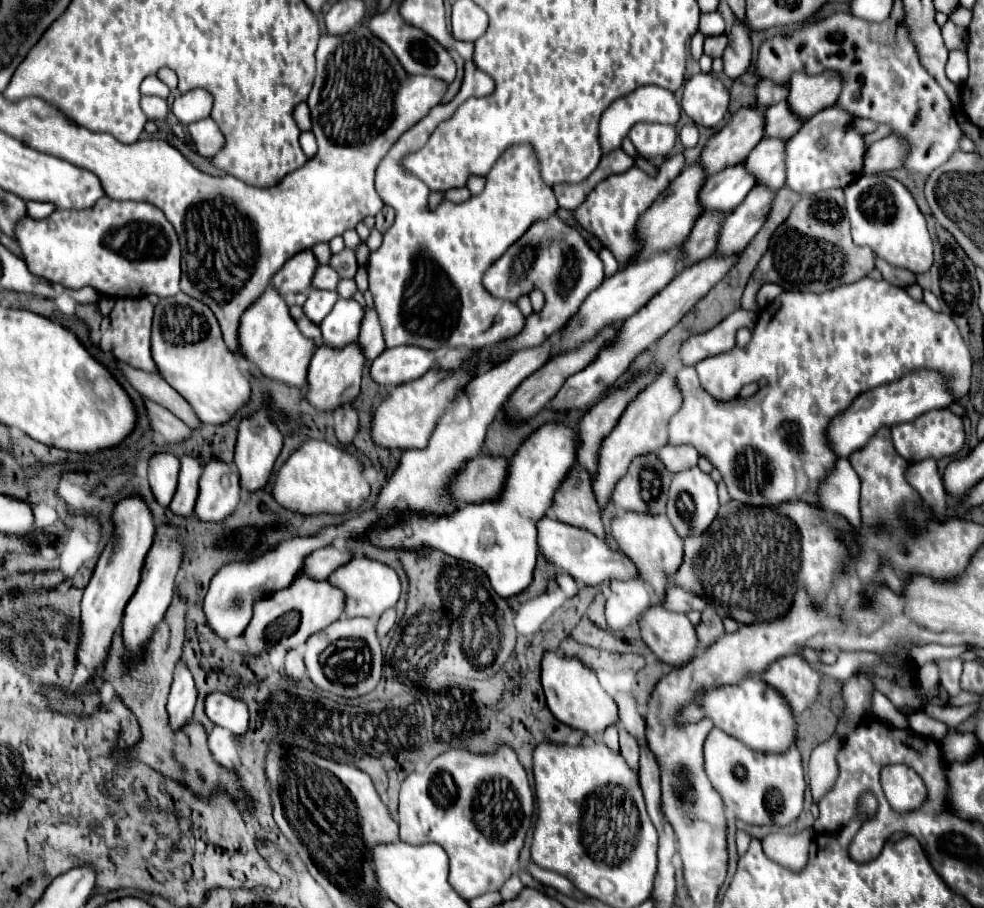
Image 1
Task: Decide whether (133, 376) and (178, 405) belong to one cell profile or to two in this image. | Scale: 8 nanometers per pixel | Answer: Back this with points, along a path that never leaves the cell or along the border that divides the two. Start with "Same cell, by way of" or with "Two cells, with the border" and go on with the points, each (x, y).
Same cell, by way of (156, 395)

